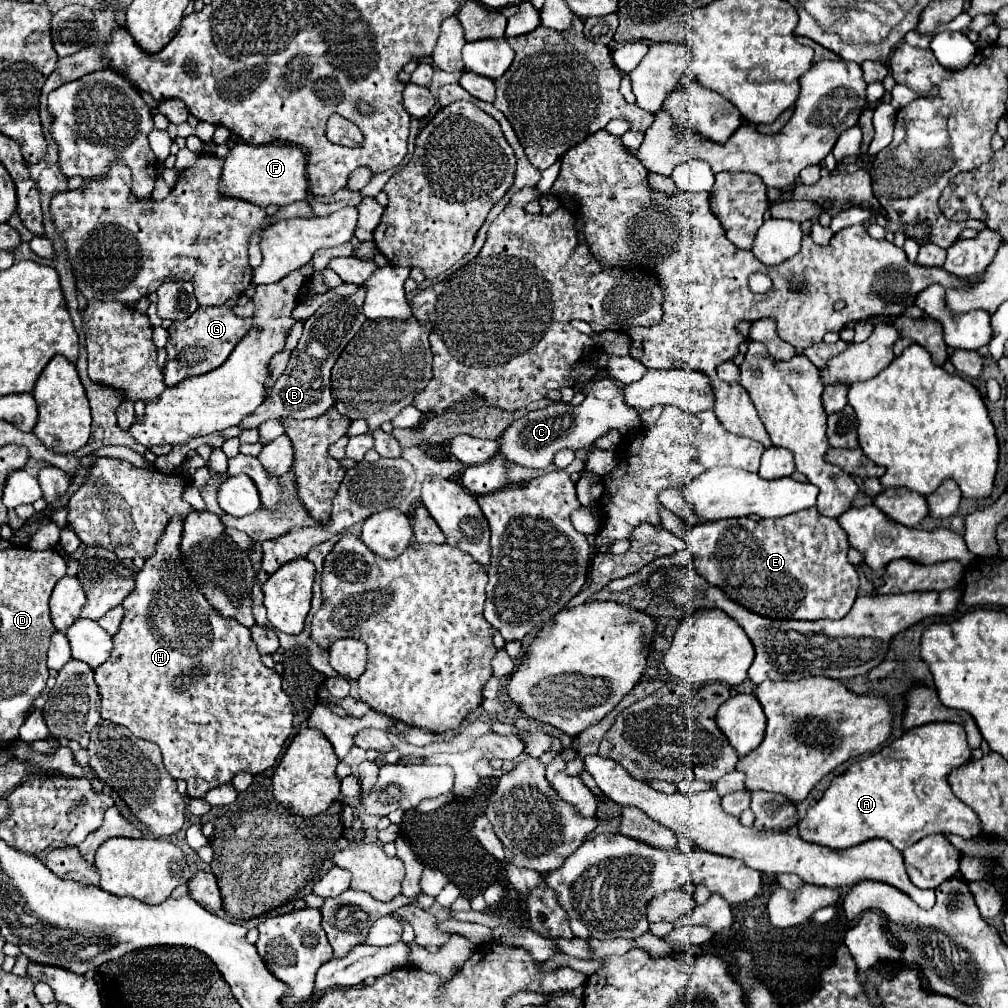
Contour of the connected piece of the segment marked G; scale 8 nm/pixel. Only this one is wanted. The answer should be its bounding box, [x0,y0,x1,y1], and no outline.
[162,306,252,386]

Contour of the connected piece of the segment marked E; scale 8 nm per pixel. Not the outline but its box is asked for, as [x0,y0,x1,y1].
[686,508,858,620]

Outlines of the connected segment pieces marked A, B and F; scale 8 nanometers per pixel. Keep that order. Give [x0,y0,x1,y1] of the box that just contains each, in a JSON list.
[[798,722,990,850],[240,290,366,428],[218,142,308,206]]

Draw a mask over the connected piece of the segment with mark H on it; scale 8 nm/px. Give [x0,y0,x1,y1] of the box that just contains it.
[94,516,294,798]

